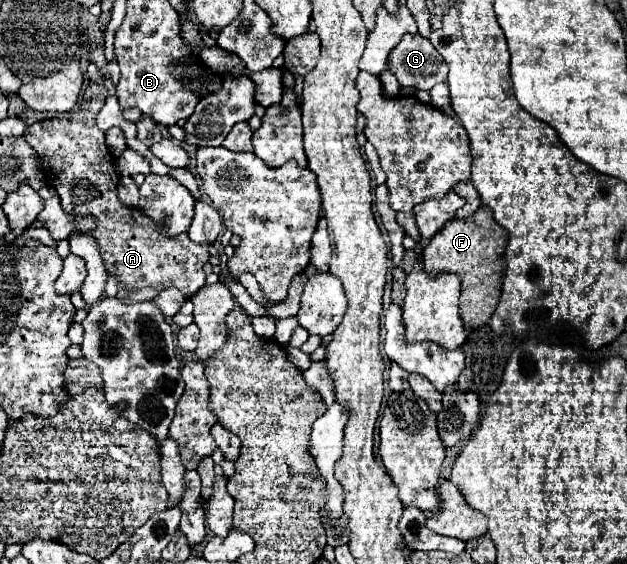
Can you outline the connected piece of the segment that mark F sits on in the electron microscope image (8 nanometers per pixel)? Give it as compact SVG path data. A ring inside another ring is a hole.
M480 206L472 218L454 218L448 222L448 226L444 226L444 230L440 230L422 250L422 264L428 276L454 272L460 278L460 318L470 328L486 326L498 306L506 240L506 230L502 230L502 226L492 218L488 208Z

